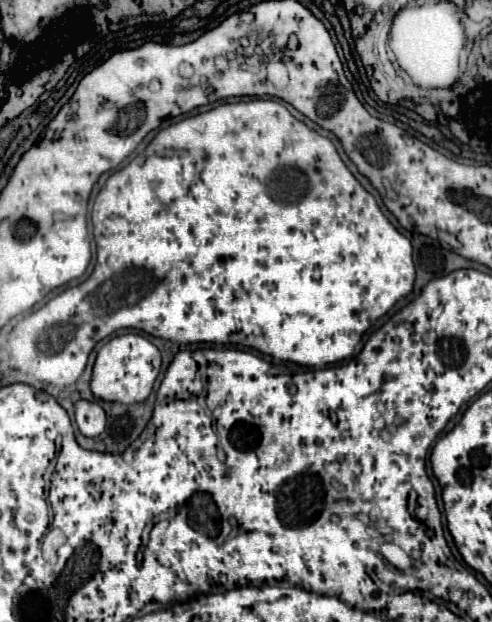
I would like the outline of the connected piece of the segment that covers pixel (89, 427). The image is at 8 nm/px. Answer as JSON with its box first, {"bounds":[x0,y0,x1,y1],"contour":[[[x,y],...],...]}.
{"bounds":[74,400,106,436],"contour":[[[78,400],[74,404],[74,416],[76,416],[78,430],[84,436],[98,436],[106,428],[106,412],[96,402]]]}

